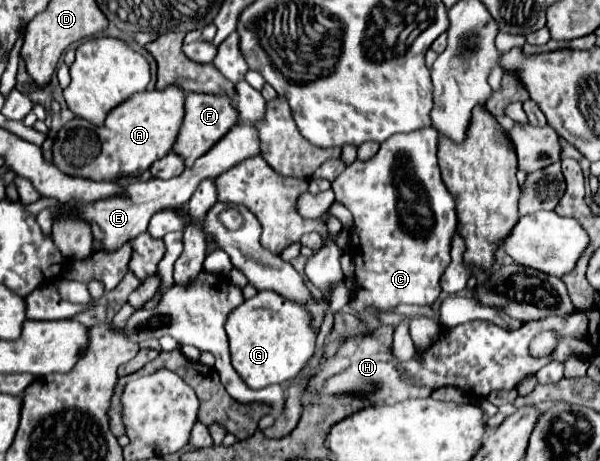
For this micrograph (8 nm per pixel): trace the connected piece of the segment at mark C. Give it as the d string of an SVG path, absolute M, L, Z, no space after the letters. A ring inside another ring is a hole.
M420 128L418 132L390 136L390 140L380 144L380 150L372 158L356 158L332 182L336 202L344 204L354 216L350 246L352 260L356 264L356 294L350 306L356 312L362 312L364 306L376 306L380 312L388 312L398 304L426 306L440 294L440 278L444 268L450 264L450 238L458 226L458 218L454 210L454 196L440 178L436 136L438 132L434 132L434 128Z

